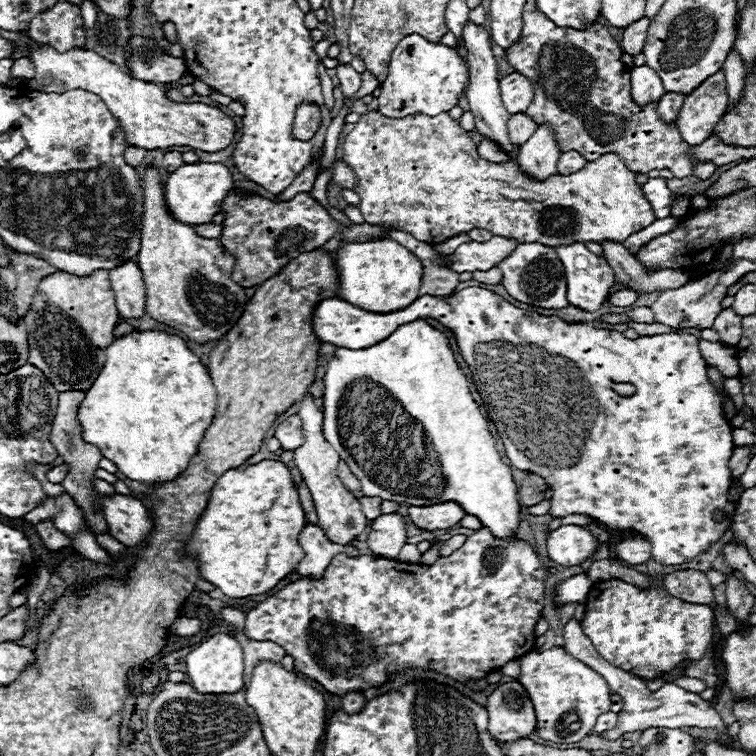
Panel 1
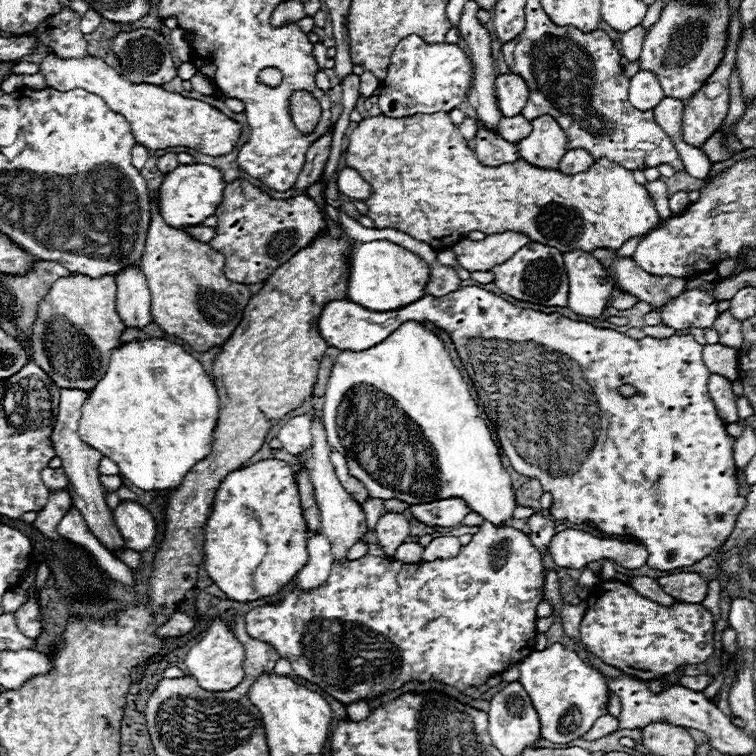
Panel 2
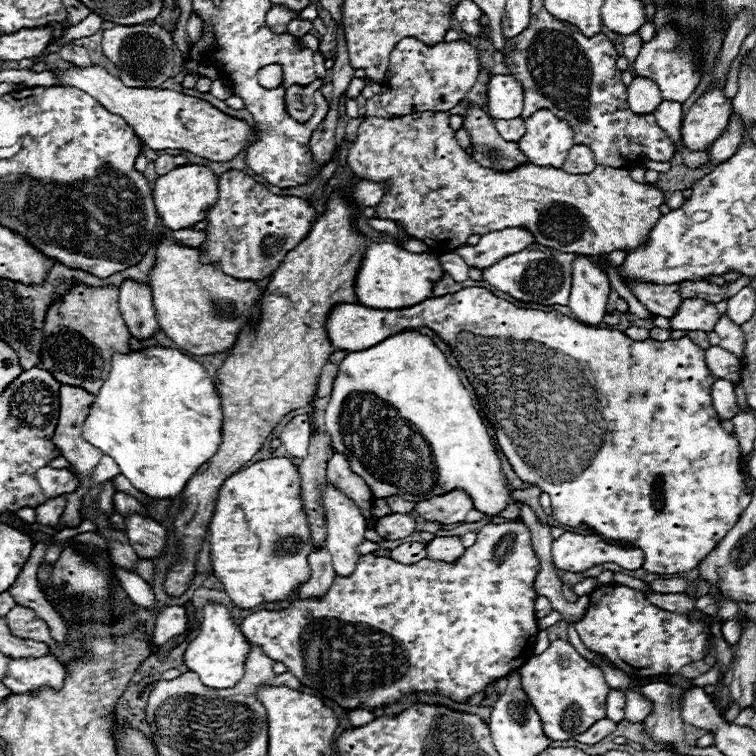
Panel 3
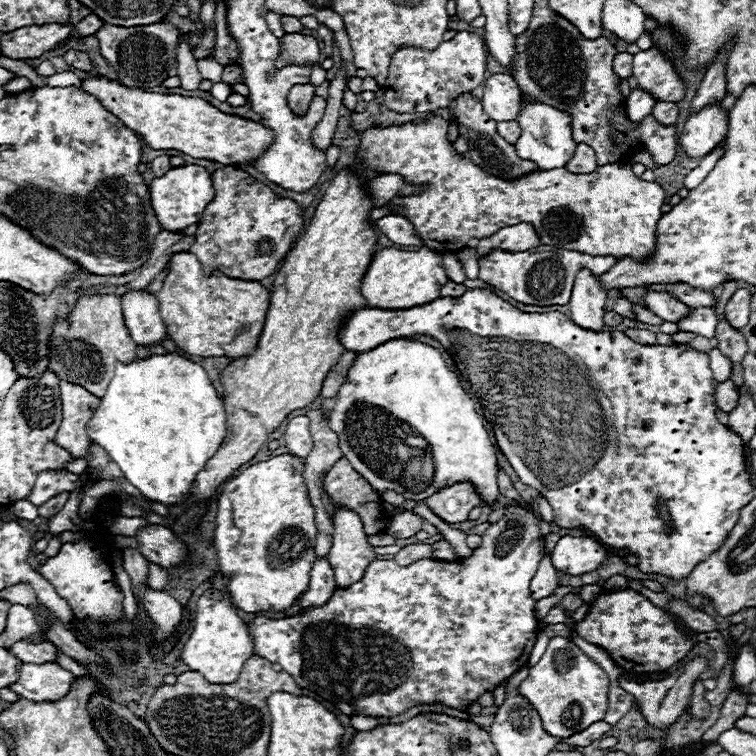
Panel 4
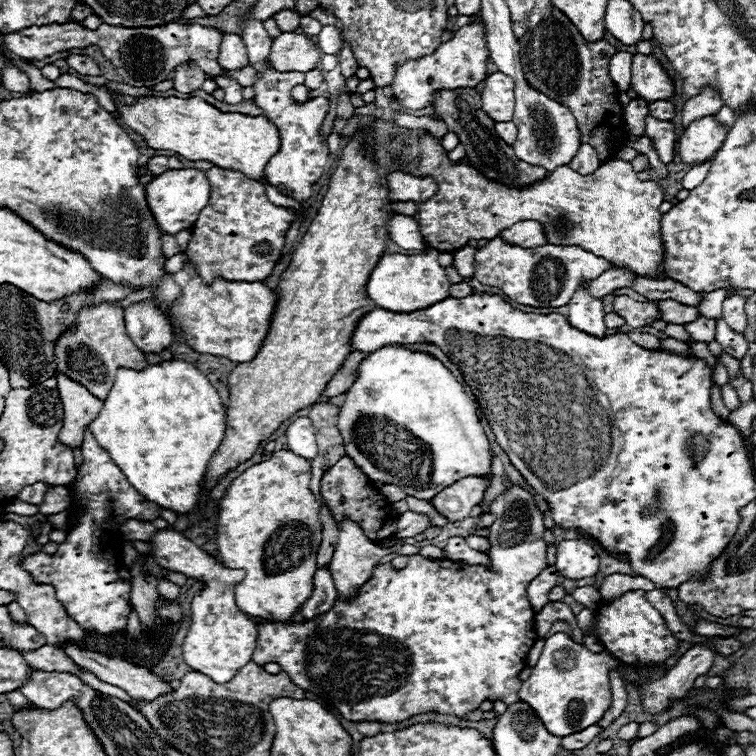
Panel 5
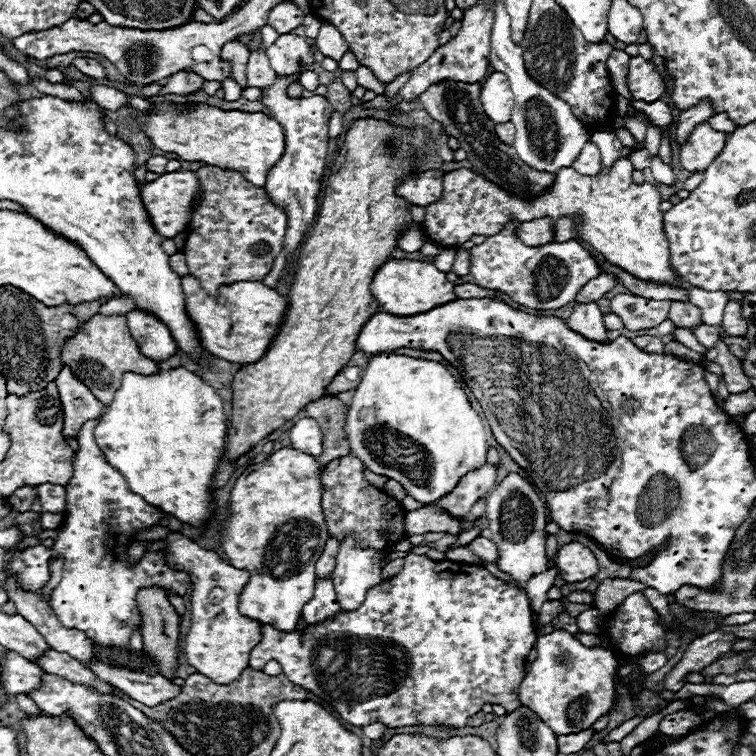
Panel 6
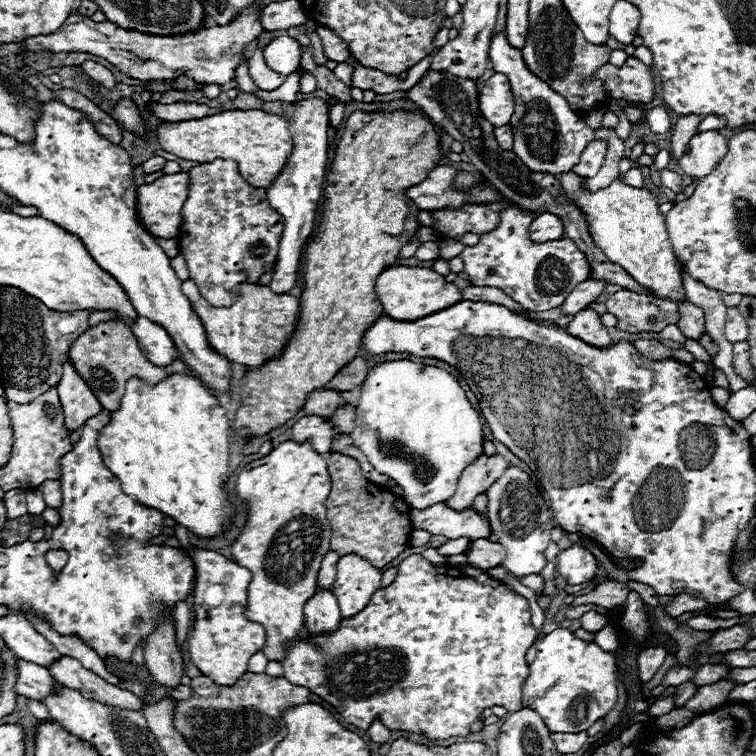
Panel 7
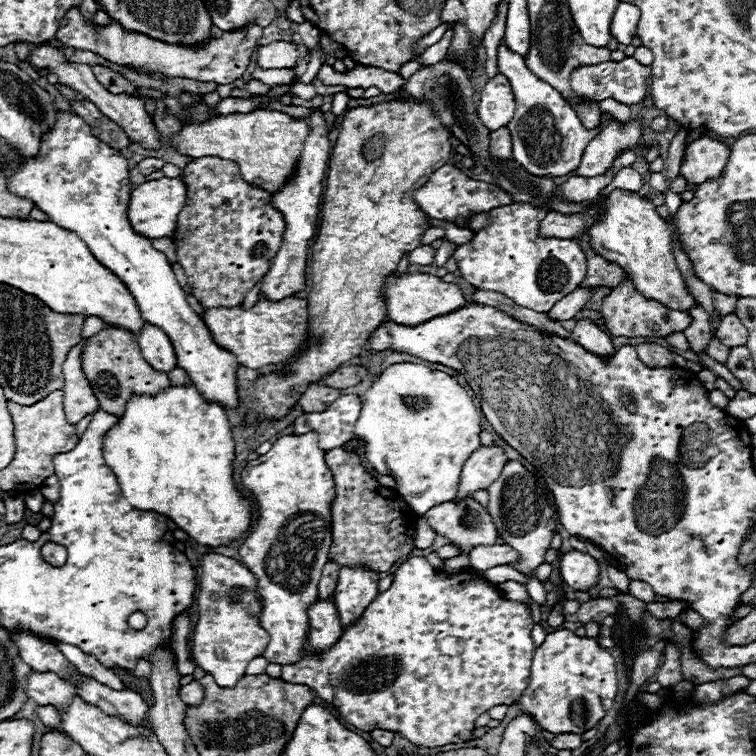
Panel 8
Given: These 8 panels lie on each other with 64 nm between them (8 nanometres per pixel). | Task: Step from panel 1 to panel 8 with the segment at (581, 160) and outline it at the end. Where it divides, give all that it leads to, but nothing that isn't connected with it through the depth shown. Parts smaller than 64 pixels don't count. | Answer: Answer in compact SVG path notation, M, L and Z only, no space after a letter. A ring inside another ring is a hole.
M614 118L590 140L588 148L584 150L578 176L594 178L604 174L612 166L612 160L618 154L624 154L636 148L640 136L642 136L642 124L638 118L626 124L620 124Z

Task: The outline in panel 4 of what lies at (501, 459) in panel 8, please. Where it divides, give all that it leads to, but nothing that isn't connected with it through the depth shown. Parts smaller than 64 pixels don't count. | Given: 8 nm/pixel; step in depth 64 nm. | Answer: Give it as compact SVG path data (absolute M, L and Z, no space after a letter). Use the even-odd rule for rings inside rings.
M458 482L452 488L444 488L436 492L436 496L430 496L428 500L424 500L424 504L448 524L468 520L470 510L480 502L482 498L472 482Z

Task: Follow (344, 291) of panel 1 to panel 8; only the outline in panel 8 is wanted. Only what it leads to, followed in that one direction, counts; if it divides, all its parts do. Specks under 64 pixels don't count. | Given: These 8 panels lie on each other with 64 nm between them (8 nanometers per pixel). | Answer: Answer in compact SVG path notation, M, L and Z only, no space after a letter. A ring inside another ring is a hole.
M420 272L388 278L386 296L388 296L388 300L386 300L388 302L388 318L402 326L418 326L436 316L446 316L446 314L456 312L466 306L466 298L456 284L446 284L432 274L420 274Z

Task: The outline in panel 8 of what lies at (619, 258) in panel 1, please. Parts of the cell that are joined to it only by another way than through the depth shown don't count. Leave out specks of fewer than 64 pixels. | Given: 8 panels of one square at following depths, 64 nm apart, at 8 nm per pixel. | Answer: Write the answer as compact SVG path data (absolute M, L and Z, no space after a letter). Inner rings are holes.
M700 306L690 308L688 314L694 318L692 324L684 330L684 334L686 334L688 342L690 342L690 348L692 348L696 354L706 352L708 342L714 338L712 328L710 328L710 318L708 318L708 314L706 314Z

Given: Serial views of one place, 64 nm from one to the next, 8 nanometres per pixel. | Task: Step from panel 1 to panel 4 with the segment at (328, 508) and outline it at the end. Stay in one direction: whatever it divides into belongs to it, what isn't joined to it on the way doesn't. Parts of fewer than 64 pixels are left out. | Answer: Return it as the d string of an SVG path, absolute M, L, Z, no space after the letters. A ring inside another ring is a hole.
M352 510L334 512L334 542L328 554L328 562L334 570L336 586L348 588L364 578L364 572L378 554L372 550L362 522Z

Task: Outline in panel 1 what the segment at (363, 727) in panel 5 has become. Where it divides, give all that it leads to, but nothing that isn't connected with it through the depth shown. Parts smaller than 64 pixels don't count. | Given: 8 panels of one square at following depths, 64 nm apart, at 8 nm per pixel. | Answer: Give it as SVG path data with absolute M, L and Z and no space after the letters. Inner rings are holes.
M352 692L342 698L342 708L346 714L358 714L364 708L364 704L366 704L366 698L358 692Z

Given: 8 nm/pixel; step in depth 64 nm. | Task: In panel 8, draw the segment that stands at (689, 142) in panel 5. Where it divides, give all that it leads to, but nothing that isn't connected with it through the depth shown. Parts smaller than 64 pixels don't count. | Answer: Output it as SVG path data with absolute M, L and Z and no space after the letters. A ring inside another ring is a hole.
M712 136L694 140L684 154L680 174L688 184L700 186L706 180L718 180L730 158L730 148Z

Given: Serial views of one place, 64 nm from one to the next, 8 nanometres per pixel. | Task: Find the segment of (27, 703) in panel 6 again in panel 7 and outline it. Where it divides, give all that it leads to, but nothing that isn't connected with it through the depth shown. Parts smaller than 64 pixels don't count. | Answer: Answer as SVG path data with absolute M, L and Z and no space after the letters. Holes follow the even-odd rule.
M28 700L28 710L38 718L38 720L42 720L42 722L52 722L54 718L50 716L50 712L48 712L48 708L42 704L42 702L36 702L36 700Z

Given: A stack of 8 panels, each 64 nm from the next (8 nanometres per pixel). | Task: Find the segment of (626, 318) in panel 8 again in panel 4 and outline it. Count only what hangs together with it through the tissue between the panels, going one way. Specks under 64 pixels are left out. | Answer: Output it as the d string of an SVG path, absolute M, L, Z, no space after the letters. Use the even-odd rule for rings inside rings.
M618 298L616 304L614 304L614 312L624 316L624 318L630 318L630 320L636 320L636 314L632 310L632 302L628 298Z

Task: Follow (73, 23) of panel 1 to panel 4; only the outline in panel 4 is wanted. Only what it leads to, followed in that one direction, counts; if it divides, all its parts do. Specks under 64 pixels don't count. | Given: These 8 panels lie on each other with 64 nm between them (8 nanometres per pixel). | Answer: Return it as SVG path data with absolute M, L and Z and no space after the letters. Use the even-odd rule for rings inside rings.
M68 50L68 52L64 54L64 60L68 62L68 66L72 66L72 68L76 68L76 70L82 70L82 72L92 72L92 70L94 70L92 60L90 60L88 54L84 54L84 52Z

